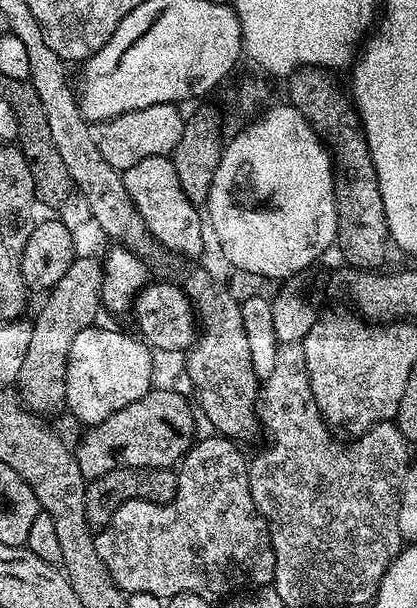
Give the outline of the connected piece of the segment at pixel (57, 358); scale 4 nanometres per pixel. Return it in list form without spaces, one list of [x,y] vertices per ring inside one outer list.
[[[77,256],[70,268],[66,268],[66,276],[58,280],[58,284],[47,291],[44,307],[40,315],[32,322],[30,348],[26,352],[26,360],[22,360],[22,372],[18,379],[18,397],[26,410],[37,416],[56,414],[65,409],[66,403],[66,368],[70,356],[70,344],[74,336],[82,328],[93,325],[97,321],[96,313],[101,313],[102,280],[104,267],[101,259]]]

